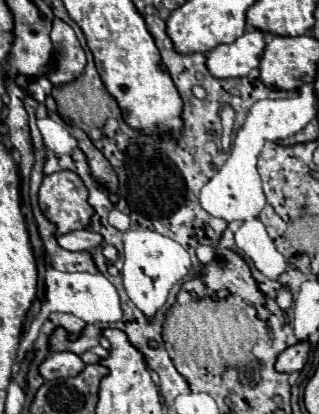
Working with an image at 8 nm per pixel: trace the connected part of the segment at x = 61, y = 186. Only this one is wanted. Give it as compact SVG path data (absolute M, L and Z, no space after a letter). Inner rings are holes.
M55 172L43 178L39 208L55 226L55 234L67 234L89 226L93 208L87 204L87 188L75 172Z

